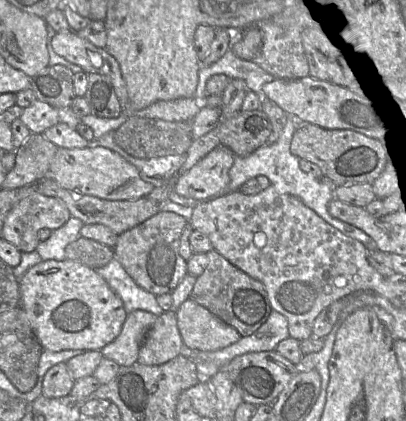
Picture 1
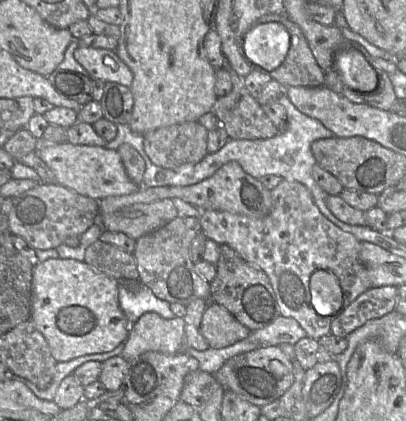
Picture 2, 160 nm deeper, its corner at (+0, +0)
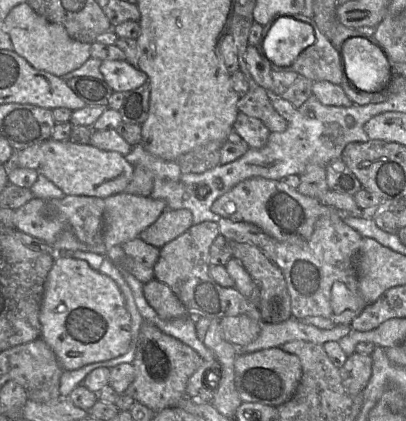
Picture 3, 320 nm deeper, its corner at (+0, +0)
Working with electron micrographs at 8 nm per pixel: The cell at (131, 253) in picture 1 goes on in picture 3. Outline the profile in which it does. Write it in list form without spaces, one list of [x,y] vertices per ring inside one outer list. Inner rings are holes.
[[[204,221],[193,224],[183,234],[160,248],[159,258],[153,266],[154,278],[171,288],[187,308],[190,316],[199,314],[210,319],[222,319],[227,316],[246,315],[260,323],[262,327],[262,317],[257,306],[236,287],[220,286],[209,273],[210,246],[219,234],[216,222]]]

